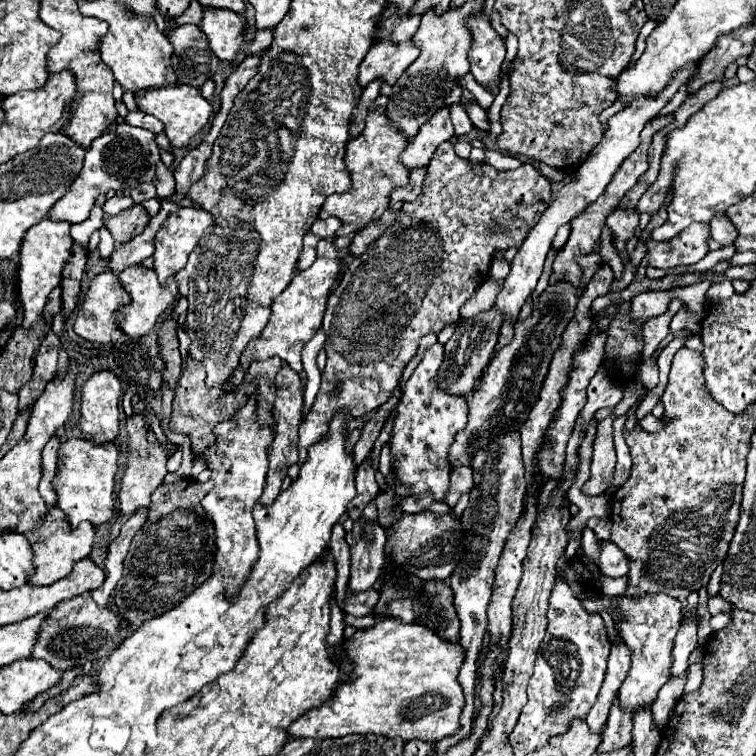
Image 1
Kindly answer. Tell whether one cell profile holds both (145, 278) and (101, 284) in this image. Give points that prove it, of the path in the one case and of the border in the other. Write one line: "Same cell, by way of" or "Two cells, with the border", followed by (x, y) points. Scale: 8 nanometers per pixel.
Two cells, with the border (118, 274), (118, 279), (124, 288), (125, 294), (129, 295), (129, 303), (120, 307), (116, 313), (115, 324), (119, 327), (121, 334)

